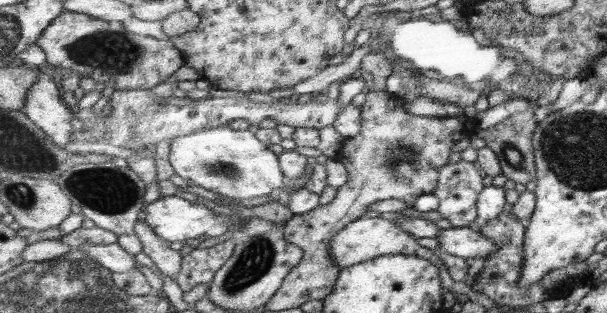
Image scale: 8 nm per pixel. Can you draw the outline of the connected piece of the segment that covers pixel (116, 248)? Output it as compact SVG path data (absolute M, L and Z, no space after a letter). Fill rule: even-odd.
M119 243L112 245L83 244L79 249L111 272L123 273L137 270L135 257L125 251Z

